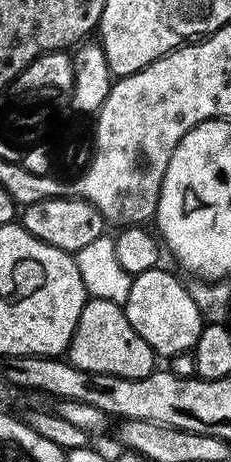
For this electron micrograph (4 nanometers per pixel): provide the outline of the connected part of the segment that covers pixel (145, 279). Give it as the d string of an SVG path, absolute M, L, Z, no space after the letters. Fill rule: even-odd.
M158 266L134 276L131 294L127 294L123 307L127 322L135 326L139 338L143 338L158 357L168 358L180 352L194 351L203 327L203 317L188 287L163 269Z

